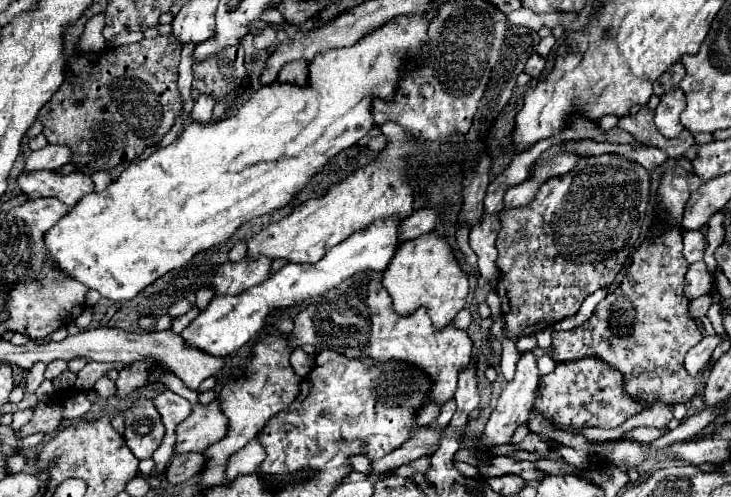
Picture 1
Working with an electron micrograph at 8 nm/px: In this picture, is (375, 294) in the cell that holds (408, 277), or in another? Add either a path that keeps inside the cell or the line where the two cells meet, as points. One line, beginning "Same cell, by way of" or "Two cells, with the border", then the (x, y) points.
Two cells, with the border (383, 272), (382, 284), (391, 296), (392, 308), (402, 316), (409, 316), (420, 308), (427, 308), (434, 326)

